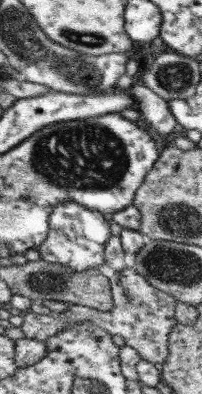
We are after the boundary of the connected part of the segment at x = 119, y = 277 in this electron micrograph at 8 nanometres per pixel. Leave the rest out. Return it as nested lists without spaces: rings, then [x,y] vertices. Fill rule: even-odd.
[[[132,265],[123,271],[116,272],[110,281],[114,295],[114,308],[111,311],[101,311],[77,304],[72,304],[60,315],[41,315],[27,311],[22,313],[24,323],[19,328],[21,336],[46,342],[56,333],[67,328],[95,325],[105,328],[110,334],[122,336],[128,346],[134,347],[141,354],[143,360],[149,360],[155,364],[165,363],[170,354],[170,335],[178,324],[176,318],[178,299],[154,286]]]

